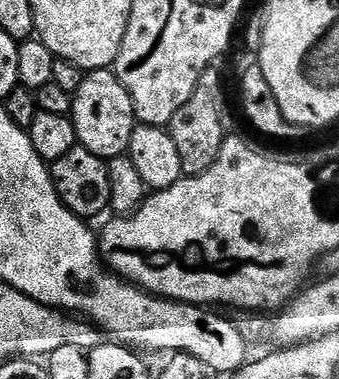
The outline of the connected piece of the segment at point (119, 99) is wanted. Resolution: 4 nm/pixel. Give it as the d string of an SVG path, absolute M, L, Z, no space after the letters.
M99 68L84 77L82 86L72 96L70 113L79 147L90 150L90 154L100 156L105 162L115 156L127 153L130 138L137 126L136 107L115 71Z

